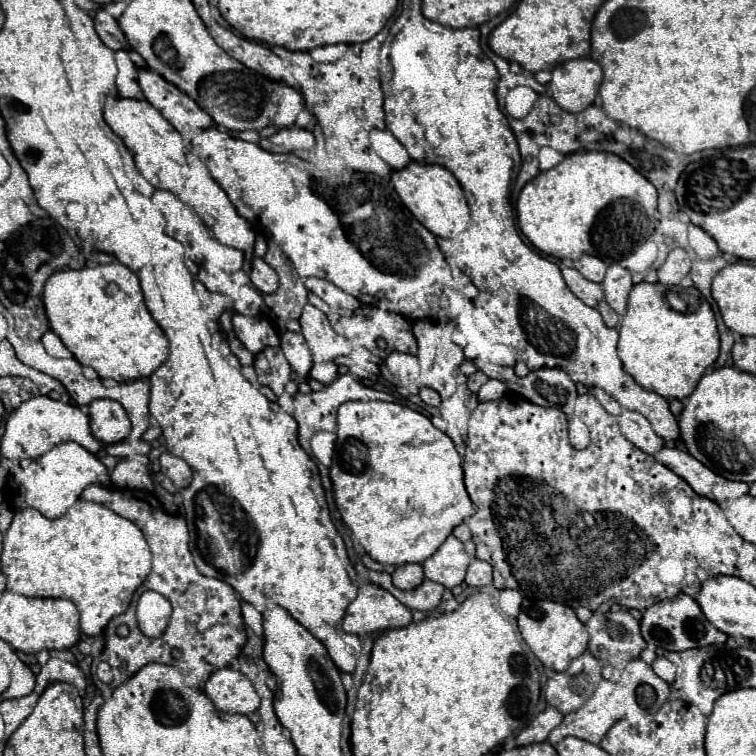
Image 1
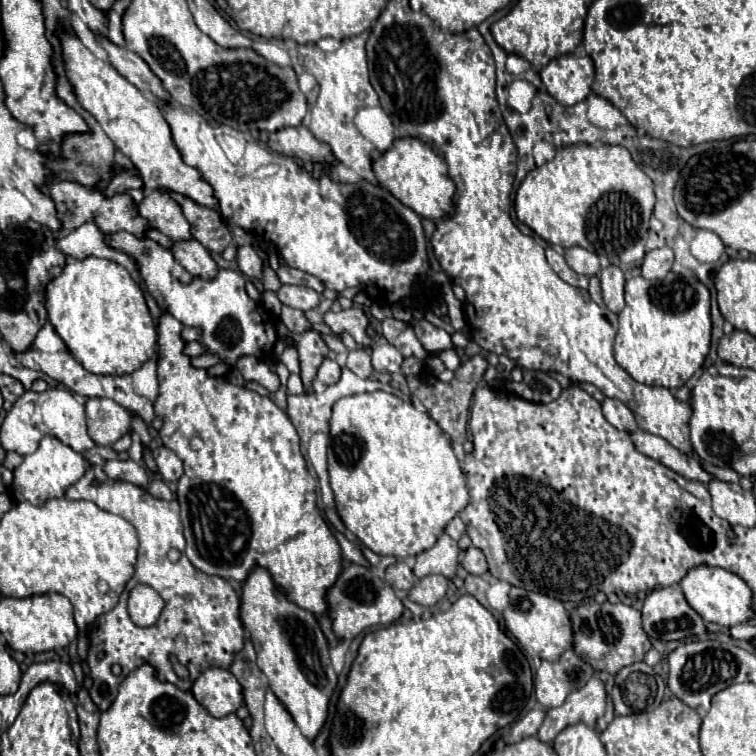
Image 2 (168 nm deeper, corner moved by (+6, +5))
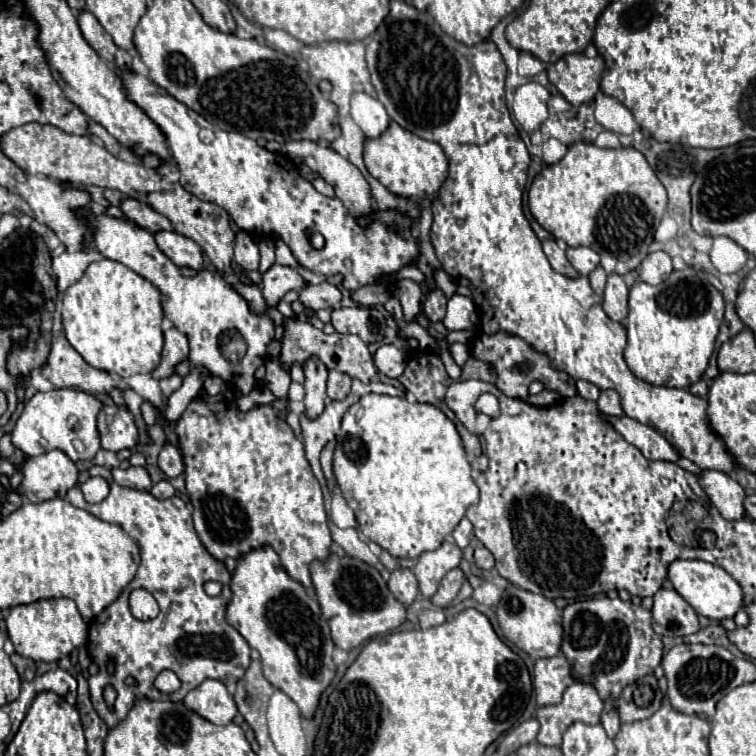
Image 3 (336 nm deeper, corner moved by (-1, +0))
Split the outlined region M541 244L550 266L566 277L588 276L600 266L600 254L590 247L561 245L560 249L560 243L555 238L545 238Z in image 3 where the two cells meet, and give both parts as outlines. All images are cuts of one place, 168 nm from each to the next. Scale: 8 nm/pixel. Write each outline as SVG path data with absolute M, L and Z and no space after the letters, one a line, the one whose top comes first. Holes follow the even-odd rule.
M545 238L541 241L542 249L550 263L550 266L554 268L558 273L562 273L562 275L566 275L566 277L576 278L580 276L580 273L572 267L568 258L566 258L566 253L564 247L560 245L560 243L555 240L555 238Z
M564 247L566 258L580 275L590 275L600 266L600 254L590 247Z

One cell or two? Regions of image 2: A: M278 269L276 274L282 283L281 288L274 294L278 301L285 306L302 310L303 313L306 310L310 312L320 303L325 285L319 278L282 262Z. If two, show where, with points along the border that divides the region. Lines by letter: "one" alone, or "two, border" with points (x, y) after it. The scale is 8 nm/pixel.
A: two, border (282, 285), (305, 285), (314, 289), (320, 295)

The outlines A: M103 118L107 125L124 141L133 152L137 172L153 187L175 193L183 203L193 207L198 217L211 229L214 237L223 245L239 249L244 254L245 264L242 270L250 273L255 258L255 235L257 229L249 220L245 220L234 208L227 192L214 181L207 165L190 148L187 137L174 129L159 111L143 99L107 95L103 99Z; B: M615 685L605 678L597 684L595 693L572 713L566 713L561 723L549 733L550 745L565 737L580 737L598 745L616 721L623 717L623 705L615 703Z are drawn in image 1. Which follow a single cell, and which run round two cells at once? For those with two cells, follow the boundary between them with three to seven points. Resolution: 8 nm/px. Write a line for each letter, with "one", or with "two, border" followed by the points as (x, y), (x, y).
A: one
B: one

